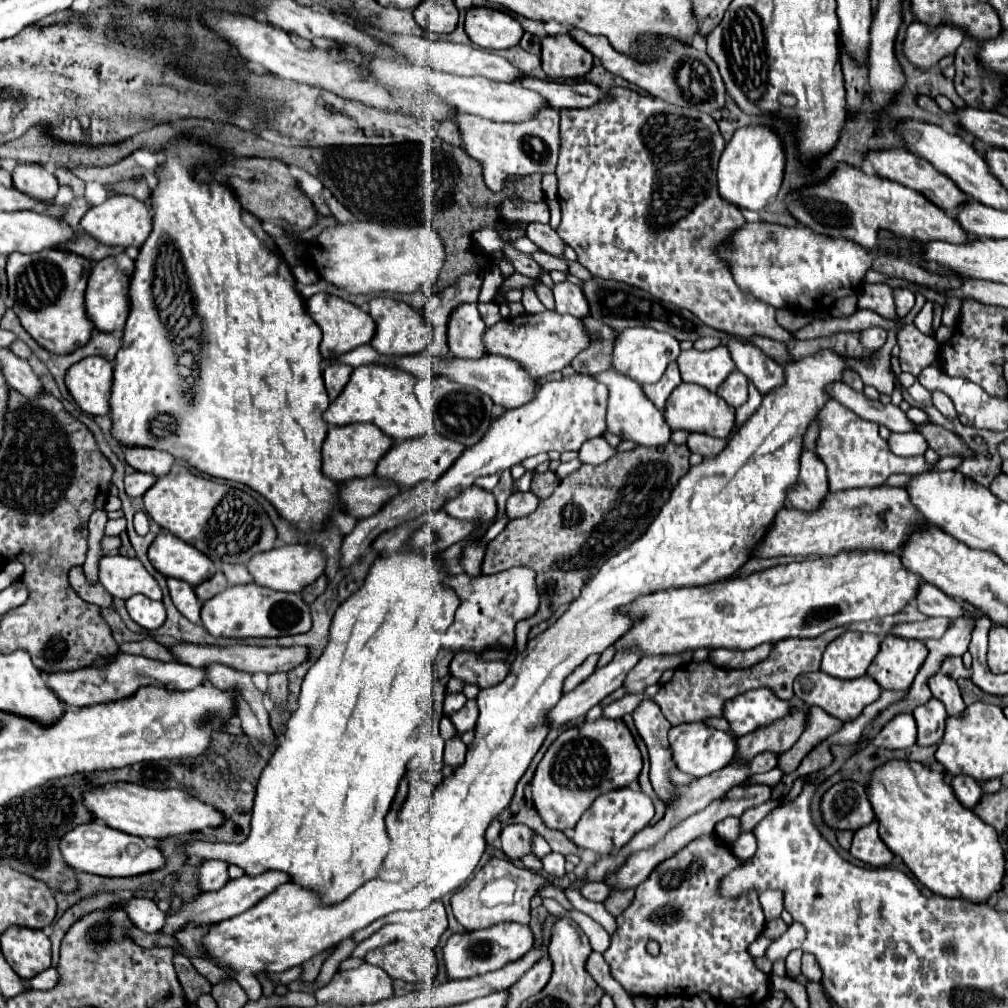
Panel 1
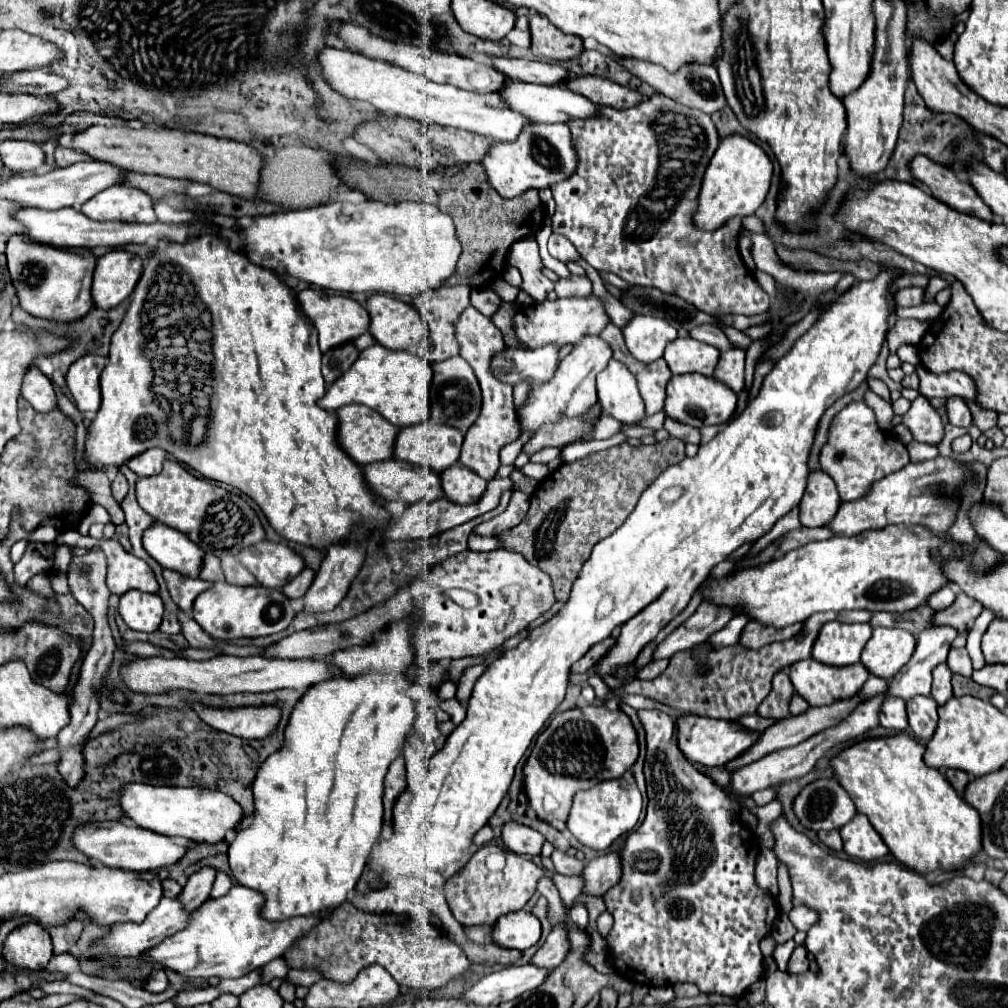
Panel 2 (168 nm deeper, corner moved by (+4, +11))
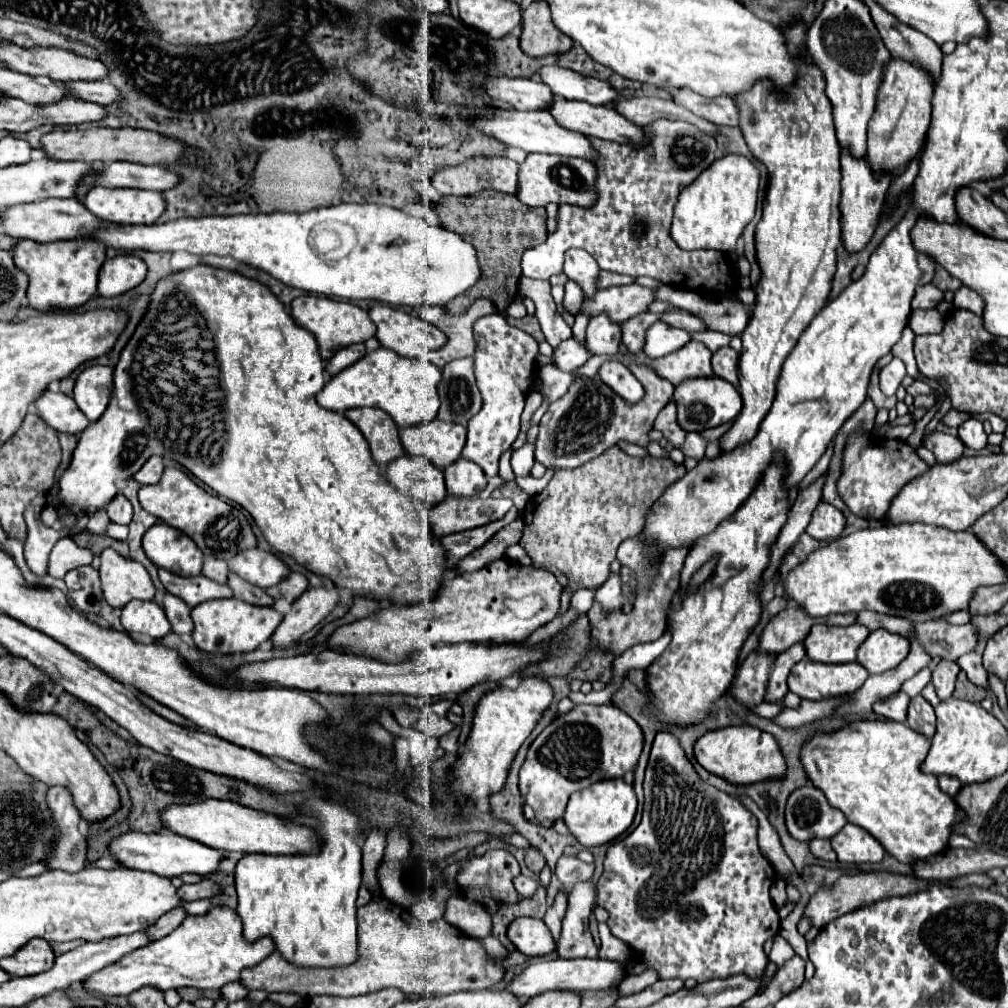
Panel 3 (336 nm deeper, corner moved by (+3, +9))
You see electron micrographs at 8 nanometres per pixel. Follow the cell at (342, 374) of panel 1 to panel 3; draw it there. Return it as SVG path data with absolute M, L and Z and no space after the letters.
M363 343L349 345L349 347L337 351L337 353L327 361L327 371L329 371L331 375L337 375L339 371L343 371L343 369L347 369L349 365L353 365L355 361L359 361L363 355L365 355L365 345L363 345Z

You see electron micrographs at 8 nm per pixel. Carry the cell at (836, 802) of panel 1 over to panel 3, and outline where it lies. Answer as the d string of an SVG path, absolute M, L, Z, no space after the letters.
M813 785L795 789L787 799L785 825L797 841L811 841L815 837L831 839L845 823L843 813L833 809Z

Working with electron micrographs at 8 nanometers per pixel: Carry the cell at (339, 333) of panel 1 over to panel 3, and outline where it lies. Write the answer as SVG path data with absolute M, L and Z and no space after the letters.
M303 295L291 303L291 315L299 327L303 327L315 335L323 361L331 359L331 355L335 355L335 351L339 351L347 345L363 343L369 337L375 337L375 325L367 317L367 313L349 301L335 301L329 297Z

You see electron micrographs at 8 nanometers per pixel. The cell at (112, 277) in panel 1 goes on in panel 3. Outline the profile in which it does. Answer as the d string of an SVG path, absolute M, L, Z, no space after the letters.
M135 255L107 259L99 271L99 295L115 297L137 287L147 275L147 265Z

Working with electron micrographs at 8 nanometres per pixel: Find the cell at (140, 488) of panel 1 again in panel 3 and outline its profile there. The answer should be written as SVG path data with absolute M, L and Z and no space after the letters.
M117 495L107 505L107 515L117 525L129 525L131 523L131 515L133 515L133 507L131 507L131 503L123 495Z

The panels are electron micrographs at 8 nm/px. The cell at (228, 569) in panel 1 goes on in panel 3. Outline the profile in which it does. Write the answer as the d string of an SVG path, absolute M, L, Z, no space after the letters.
M235 573L229 575L229 583L227 585L233 589L235 597L241 599L241 601L245 601L245 603L251 603L251 605L257 605L257 607L273 607L273 603L275 603L263 589L259 589L255 585L247 583L247 581L243 581Z

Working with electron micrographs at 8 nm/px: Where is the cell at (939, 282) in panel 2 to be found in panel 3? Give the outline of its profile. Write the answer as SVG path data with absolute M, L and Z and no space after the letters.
M961 287L959 291L955 291L953 305L957 309L969 309L975 315L981 315L983 313L983 299L973 289L969 289L969 287Z

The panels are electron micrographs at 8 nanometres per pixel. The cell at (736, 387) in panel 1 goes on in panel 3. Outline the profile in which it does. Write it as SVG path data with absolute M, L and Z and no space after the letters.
M721 347L713 353L713 373L731 385L739 387L739 353L731 347Z

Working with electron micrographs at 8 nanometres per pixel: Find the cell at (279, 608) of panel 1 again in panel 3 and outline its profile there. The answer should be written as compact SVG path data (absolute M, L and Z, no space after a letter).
M235 597L231 599L215 599L201 603L199 607L191 609L193 619L193 641L205 653L221 653L221 655L235 655L235 653L249 653L255 651L261 643L269 641L277 625L281 623L283 615L273 607L255 607Z

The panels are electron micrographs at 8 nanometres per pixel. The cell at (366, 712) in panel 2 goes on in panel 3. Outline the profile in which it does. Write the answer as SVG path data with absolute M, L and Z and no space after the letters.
M317 799L317 801L307 801L307 807L303 809L309 817L317 819L321 825L313 827L323 845L321 845L321 853L319 855L309 855L309 857L303 857L303 855L295 855L295 857L279 857L279 855L247 855L243 857L239 863L237 863L237 873L235 873L235 885L237 885L237 895L239 895L239 907L237 907L237 913L243 921L243 935L245 935L245 941L247 943L255 943L257 939L261 937L271 937L273 939L273 945L275 945L275 951L287 959L287 963L291 965L297 965L297 967L315 967L315 969L333 969L333 967L347 967L351 963L355 963L359 959L359 951L357 951L357 907L355 907L355 901L357 901L357 891L359 891L359 885L361 885L361 847L357 845L357 837L361 835L361 819L351 813L341 801L335 801L335 799Z

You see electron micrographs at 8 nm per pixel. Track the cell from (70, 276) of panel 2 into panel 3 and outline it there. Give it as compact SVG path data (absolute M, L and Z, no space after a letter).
M75 239L75 241L51 241L51 243L37 243L37 241L19 241L13 247L15 265L29 275L29 305L37 311L51 311L51 309L75 309L87 303L91 297L97 295L97 273L105 261L105 247L103 243L95 243L93 239Z

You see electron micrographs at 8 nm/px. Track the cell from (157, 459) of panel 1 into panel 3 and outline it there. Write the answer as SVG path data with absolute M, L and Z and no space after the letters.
M151 457L135 475L135 481L139 481L141 485L153 485L159 483L163 475L163 461L161 457Z

